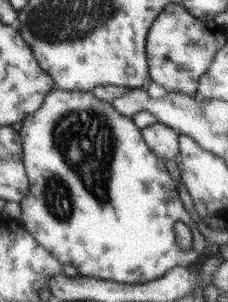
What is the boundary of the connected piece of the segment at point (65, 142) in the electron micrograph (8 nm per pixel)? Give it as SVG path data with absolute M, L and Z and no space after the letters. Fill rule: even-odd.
M53 89L44 98L44 104L39 110L36 110L29 117L21 122L21 138L24 150L24 166L28 173L29 182L33 182L30 187L30 193L23 201L20 201L21 214L19 220L24 223L26 231L35 236L35 239L45 250L60 260L61 264L71 264L75 266L79 275L100 278L101 280L115 281L125 284L146 283L156 280L164 276L176 266L189 267L191 262L195 262L197 258L203 256L203 248L207 252L207 242L205 238L199 234L199 229L195 226L195 221L191 220L191 216L187 214L187 210L183 208L175 182L167 172L167 166L163 164L163 160L149 148L145 142L141 129L133 123L132 118L125 117L120 111L103 99L97 98L92 92L81 92L70 90ZM181 222L189 226L193 235L192 249L184 251L175 241L175 223Z

